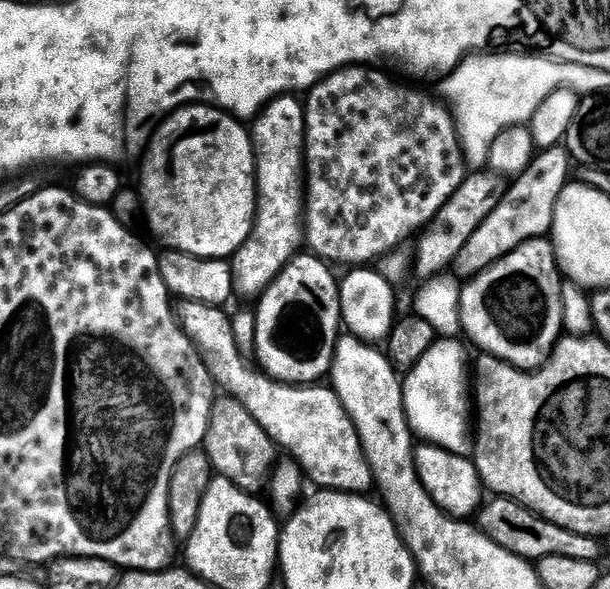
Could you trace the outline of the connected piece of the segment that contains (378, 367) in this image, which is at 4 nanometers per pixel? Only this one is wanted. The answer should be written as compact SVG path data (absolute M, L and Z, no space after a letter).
M344 335L337 340L330 372L330 385L350 415L358 431L363 453L370 463L373 482L380 489L385 506L395 519L403 540L408 538L408 521L420 521L420 541L440 541L448 533L448 518L437 507L421 485L415 461L414 434L405 415L404 390L401 374L380 353L375 344Z

